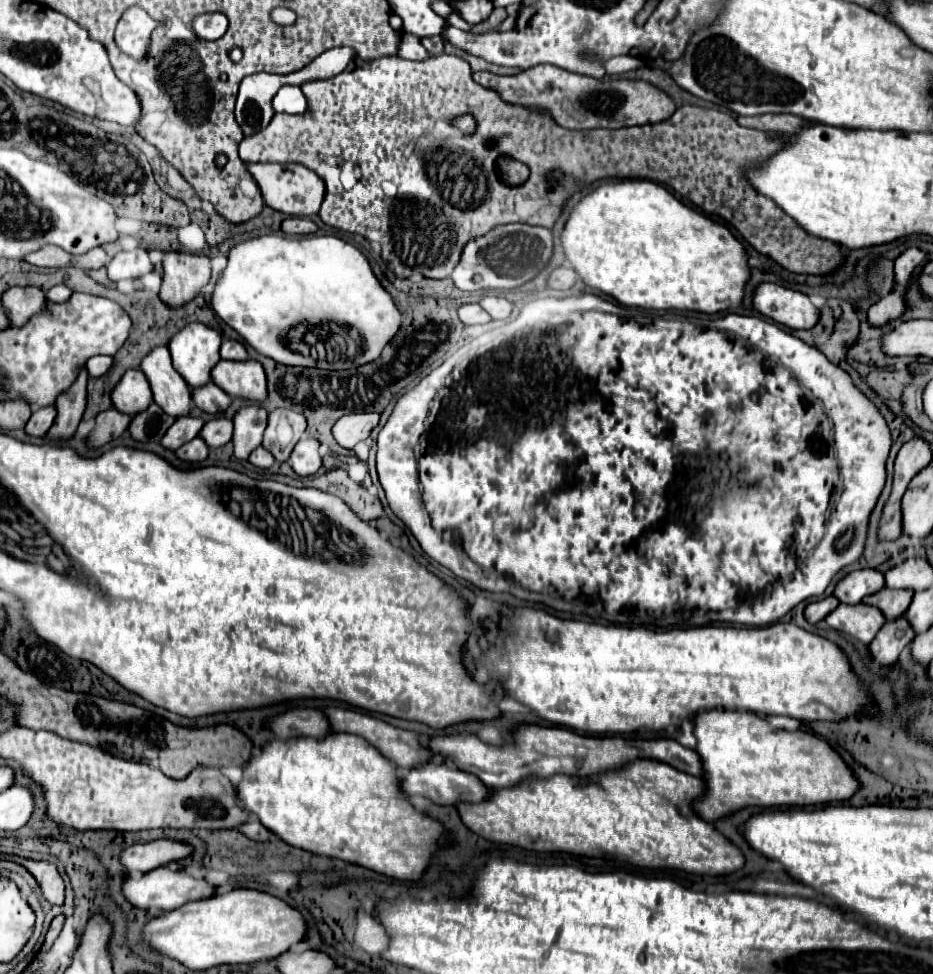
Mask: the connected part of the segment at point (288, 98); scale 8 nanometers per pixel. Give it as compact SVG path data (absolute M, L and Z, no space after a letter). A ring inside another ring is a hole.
M282 85L272 101L272 107L276 113L298 115L306 109L306 97L298 85Z

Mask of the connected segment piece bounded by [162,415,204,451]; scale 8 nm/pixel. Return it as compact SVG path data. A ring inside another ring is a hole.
M190 415L178 417L176 423L162 437L162 445L176 451L180 445L192 441L200 433L202 425L204 425L204 421L200 417L190 417Z

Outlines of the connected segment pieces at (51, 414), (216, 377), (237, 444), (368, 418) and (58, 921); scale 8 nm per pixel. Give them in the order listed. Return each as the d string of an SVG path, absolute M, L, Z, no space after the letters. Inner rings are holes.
M46 405L46 407L36 409L36 411L32 413L28 425L26 425L26 433L36 435L36 437L48 433L48 429L50 429L52 423L54 423L54 417L56 417L56 409L54 409L54 405Z
M218 361L212 369L212 381L232 397L250 401L266 399L266 375L258 361Z
M258 403L244 405L234 415L234 455L238 459L248 459L250 451L262 443L262 433L266 429L266 409Z
M350 413L340 417L334 427L332 427L332 435L338 441L338 445L342 445L344 449L352 449L356 443L364 441L370 431L378 425L380 415L376 413Z
M58 915L58 917L54 917L54 919L52 919L52 923L50 923L50 929L48 929L46 937L44 937L41 953L46 953L49 951L52 943L54 943L54 939L60 935L60 931L62 931L62 925L64 925L64 917L62 917L62 915Z

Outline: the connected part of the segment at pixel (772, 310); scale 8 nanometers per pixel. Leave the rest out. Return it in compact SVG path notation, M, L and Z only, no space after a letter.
M776 283L756 285L752 305L758 313L790 329L810 329L818 321L818 309L804 293Z

